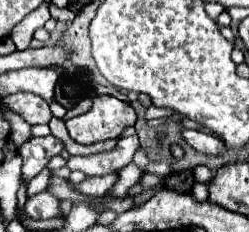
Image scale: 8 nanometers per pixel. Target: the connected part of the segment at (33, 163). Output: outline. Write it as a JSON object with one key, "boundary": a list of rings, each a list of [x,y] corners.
{"boundary":[[[55,136],[45,138],[29,138],[19,146],[19,156],[23,160],[23,178],[29,182],[33,176],[37,176],[47,162],[57,156],[63,150],[63,144]]]}

